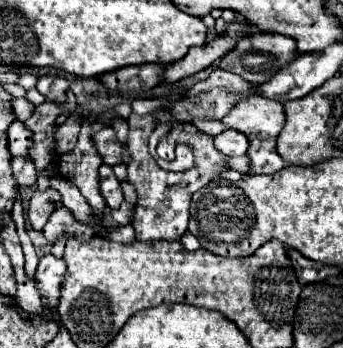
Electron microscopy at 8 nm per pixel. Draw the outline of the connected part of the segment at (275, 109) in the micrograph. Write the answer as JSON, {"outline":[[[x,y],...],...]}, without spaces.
{"outline":[[[223,69],[211,71],[209,77],[205,77],[199,83],[195,83],[187,91],[187,95],[199,95],[199,93],[205,93],[205,91],[217,89],[217,87],[223,87],[231,95],[237,97],[237,103],[233,105],[233,109],[223,119],[205,119],[205,117],[199,117],[199,119],[193,119],[191,123],[199,131],[205,131],[209,135],[219,135],[225,129],[237,129],[237,131],[243,131],[245,135],[249,135],[249,141],[251,141],[251,147],[247,151],[247,155],[251,159],[251,171],[249,173],[277,173],[279,169],[283,169],[285,167],[285,161],[277,155],[277,147],[275,147],[275,139],[277,139],[277,135],[281,133],[281,129],[285,125],[283,105],[277,103],[277,101],[273,101],[273,99],[267,99],[261,93],[255,93],[253,85],[247,83],[241,75],[229,73],[229,71],[223,71]]]}

